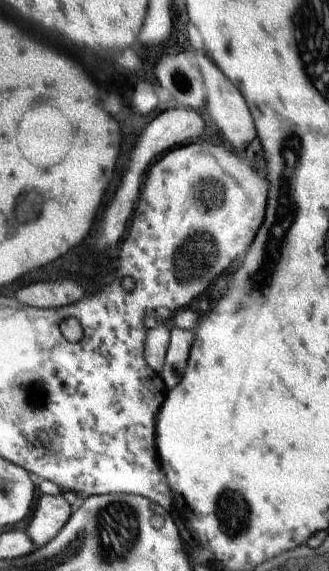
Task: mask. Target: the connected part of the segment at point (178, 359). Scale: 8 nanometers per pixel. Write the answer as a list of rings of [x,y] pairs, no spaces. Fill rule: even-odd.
[[[173,328],[170,331],[164,366],[158,374],[158,377],[166,384],[167,391],[175,388],[179,381],[183,380],[194,338],[195,328],[193,330]]]

